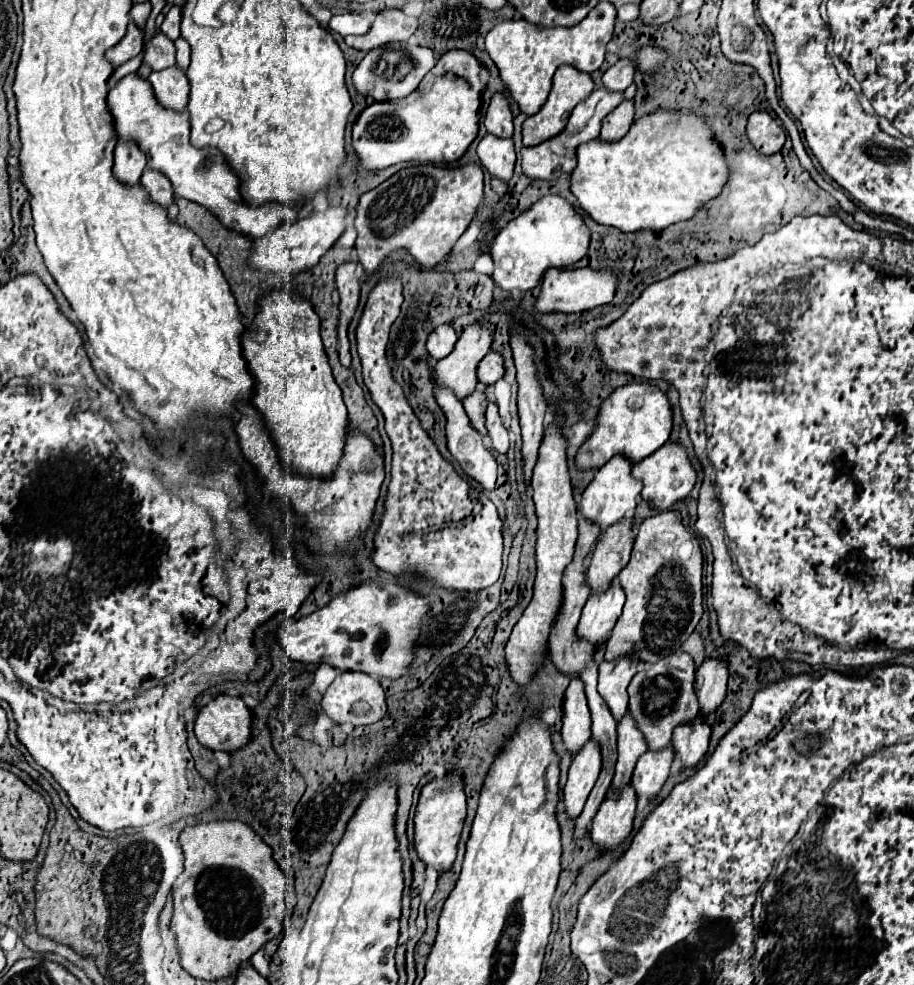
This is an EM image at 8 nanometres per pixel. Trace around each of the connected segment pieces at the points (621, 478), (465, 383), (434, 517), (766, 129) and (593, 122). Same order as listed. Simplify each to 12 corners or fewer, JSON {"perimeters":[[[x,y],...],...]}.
{"perimeters":[[[613,456],[583,490],[579,514],[601,530],[633,516],[641,482]],[[467,326],[453,352],[433,366],[439,386],[465,400],[491,332]],[[397,276],[365,304],[363,380],[393,442],[373,562],[441,590],[501,574],[501,518],[439,454],[385,348]],[[753,112],[749,142],[761,154],[783,148],[785,130],[769,112]],[[595,88],[557,136],[521,148],[523,174],[553,180],[599,136],[623,94]]]}

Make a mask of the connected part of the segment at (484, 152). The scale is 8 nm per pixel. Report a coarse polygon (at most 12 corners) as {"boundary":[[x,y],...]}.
{"boundary":[[487,134],[477,156],[499,180],[509,180],[515,166],[511,138]]}

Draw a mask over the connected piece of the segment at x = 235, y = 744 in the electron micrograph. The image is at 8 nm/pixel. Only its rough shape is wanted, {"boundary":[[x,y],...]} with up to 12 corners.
{"boundary":[[219,694],[197,714],[195,736],[209,750],[249,742],[251,710]]}

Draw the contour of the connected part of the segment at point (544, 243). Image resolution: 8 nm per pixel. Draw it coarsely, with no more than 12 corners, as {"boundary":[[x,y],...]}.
{"boundary":[[545,196],[493,238],[491,278],[535,288],[581,260],[589,228]]}

